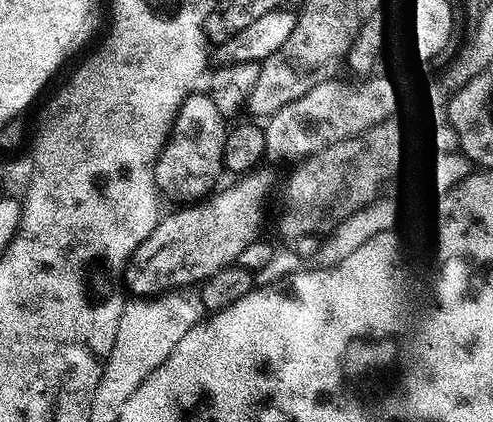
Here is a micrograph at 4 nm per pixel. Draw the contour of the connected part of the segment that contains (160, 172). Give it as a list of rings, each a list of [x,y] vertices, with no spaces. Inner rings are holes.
[[[193,91],[188,94],[179,107],[169,138],[151,166],[153,182],[164,196],[166,193],[181,201],[177,203],[193,203],[214,188],[212,185],[217,181],[217,171],[222,168],[221,155],[225,149],[227,128],[224,124],[226,122],[215,103],[209,100],[208,92]]]

